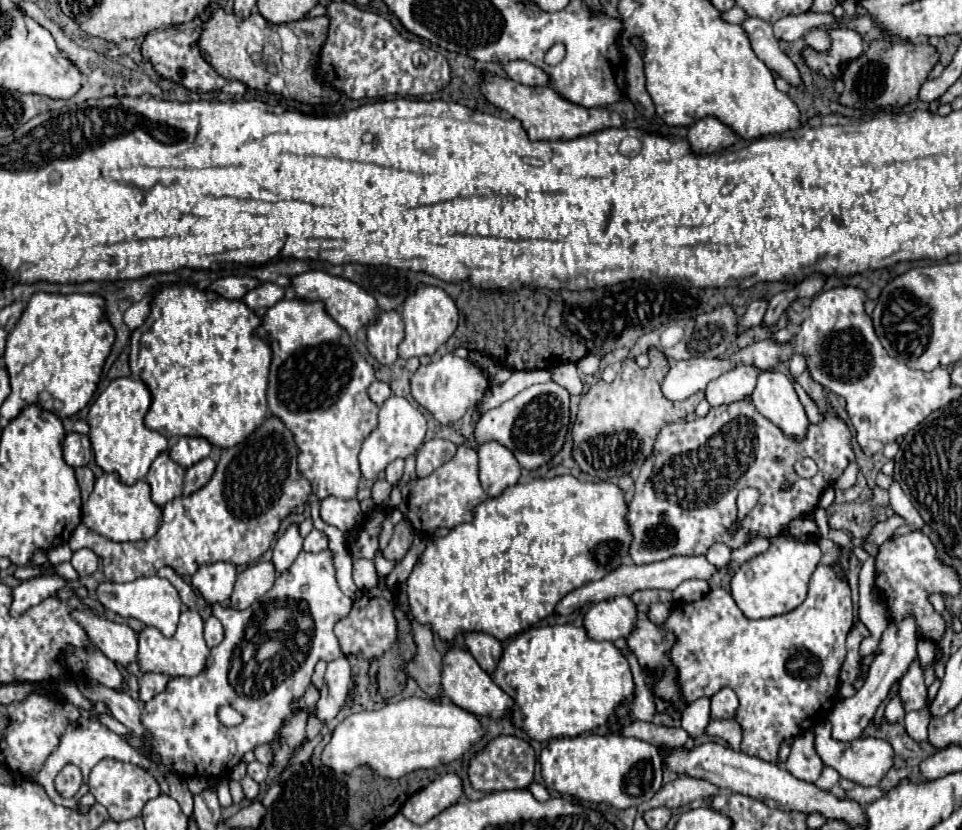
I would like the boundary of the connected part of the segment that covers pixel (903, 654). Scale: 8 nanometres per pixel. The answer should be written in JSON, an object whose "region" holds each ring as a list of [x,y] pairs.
{"region":[[[905,618],[899,624],[889,624],[887,630],[881,636],[879,648],[875,652],[875,660],[871,662],[867,676],[863,680],[863,686],[857,690],[855,696],[851,698],[843,698],[829,714],[829,720],[833,724],[831,736],[833,740],[857,740],[863,734],[863,728],[871,722],[871,718],[875,716],[877,708],[881,706],[881,702],[887,698],[889,688],[893,686],[893,682],[901,680],[901,676],[905,676],[907,668],[911,666],[911,662],[917,658],[917,630],[915,630],[915,620],[913,618]]]}

